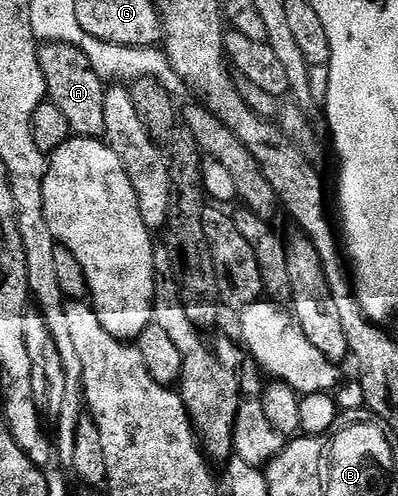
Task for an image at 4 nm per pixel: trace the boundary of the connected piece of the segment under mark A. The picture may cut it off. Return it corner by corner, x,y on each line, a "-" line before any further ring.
53,41
41,44
40,66
48,88
47,100
62,115
66,115
66,123
70,123
73,134
78,137
103,138
105,126
105,90
104,78
98,76
90,67
90,59
78,47
59,45

